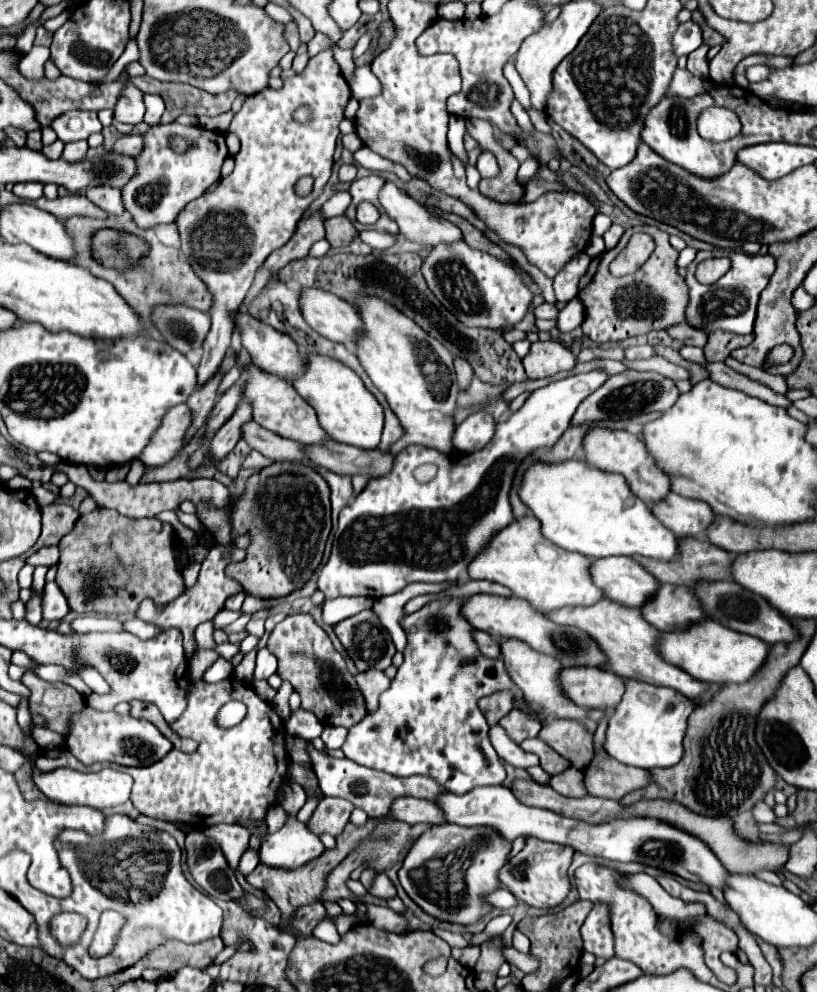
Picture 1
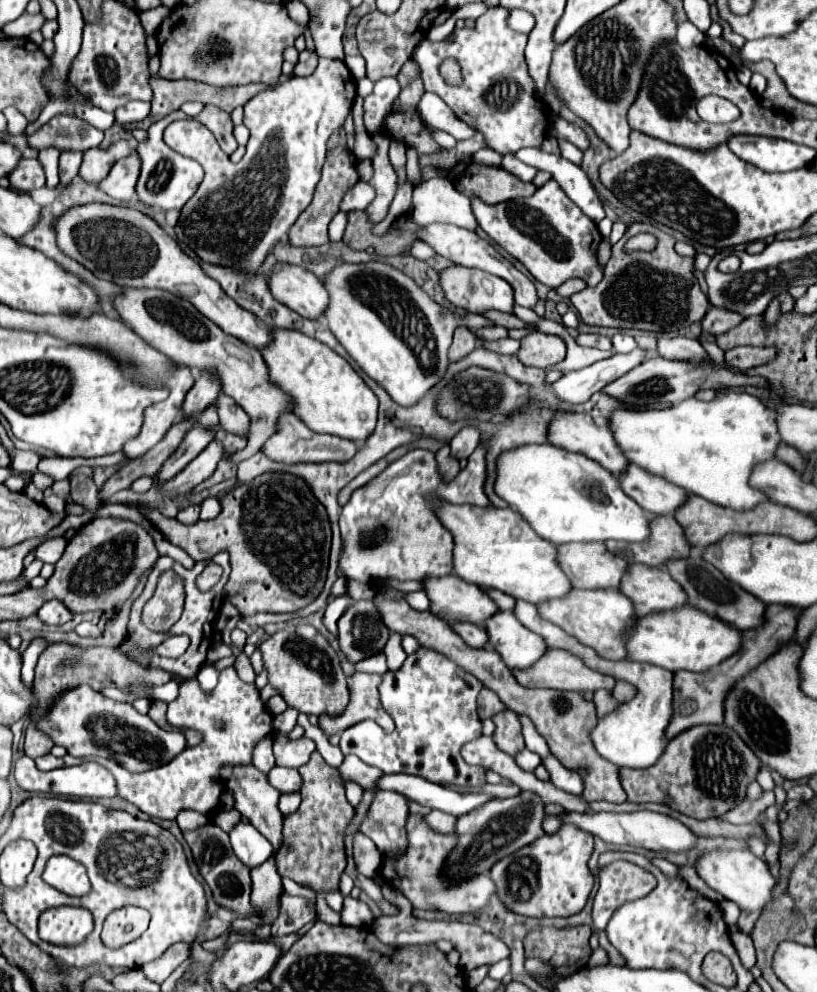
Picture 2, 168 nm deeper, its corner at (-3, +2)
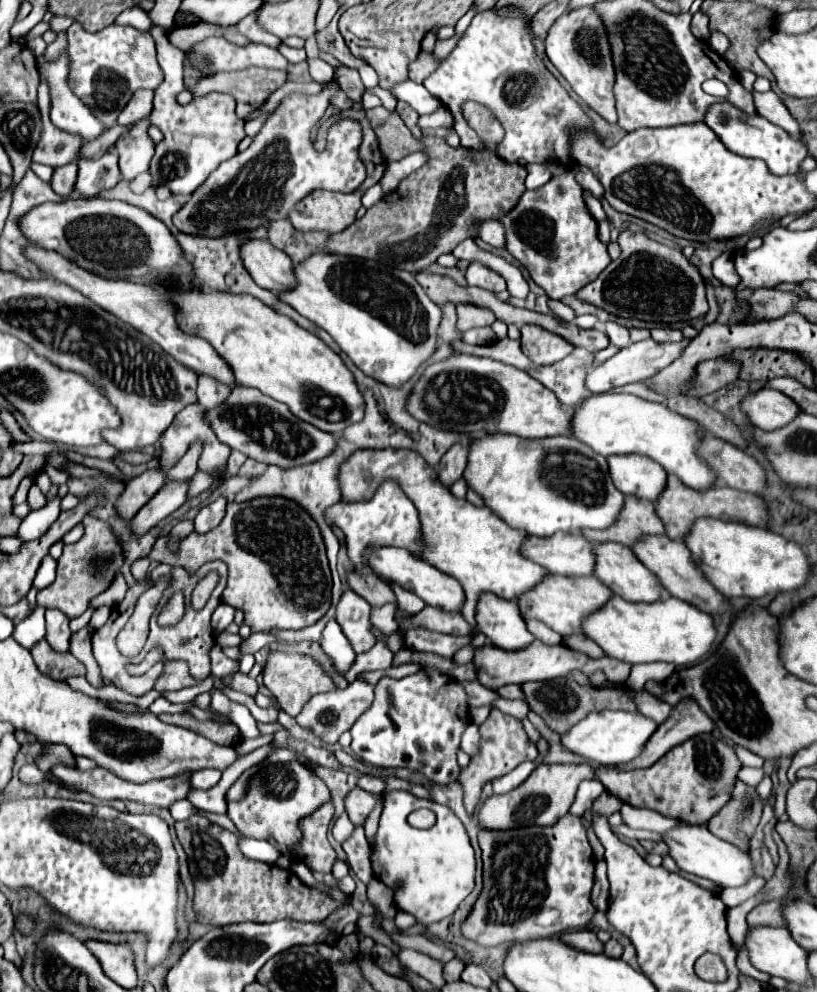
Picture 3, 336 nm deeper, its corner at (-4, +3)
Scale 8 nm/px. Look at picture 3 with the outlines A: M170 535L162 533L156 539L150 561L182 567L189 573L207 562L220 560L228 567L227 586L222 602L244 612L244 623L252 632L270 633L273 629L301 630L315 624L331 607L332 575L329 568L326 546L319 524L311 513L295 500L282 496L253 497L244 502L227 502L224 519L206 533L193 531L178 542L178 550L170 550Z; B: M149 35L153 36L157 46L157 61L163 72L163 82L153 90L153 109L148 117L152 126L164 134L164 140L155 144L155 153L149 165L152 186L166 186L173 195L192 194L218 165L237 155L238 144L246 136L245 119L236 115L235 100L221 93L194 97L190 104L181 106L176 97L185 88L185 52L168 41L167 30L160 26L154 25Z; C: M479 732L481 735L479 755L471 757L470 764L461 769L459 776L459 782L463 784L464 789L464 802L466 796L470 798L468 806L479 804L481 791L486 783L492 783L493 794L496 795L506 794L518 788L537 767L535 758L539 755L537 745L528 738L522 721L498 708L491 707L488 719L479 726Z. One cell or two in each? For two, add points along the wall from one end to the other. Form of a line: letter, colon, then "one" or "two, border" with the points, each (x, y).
A: one
B: one
C: two, border (534, 761), (523, 761), (491, 782)

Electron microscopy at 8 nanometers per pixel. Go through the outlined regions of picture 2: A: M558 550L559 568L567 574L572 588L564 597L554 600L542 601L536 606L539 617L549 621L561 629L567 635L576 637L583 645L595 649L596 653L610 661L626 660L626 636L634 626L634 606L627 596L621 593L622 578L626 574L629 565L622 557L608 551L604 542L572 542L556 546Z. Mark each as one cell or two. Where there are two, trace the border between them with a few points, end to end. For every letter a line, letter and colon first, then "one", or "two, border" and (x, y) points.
A: two, border (572, 588), (596, 588), (619, 588)

